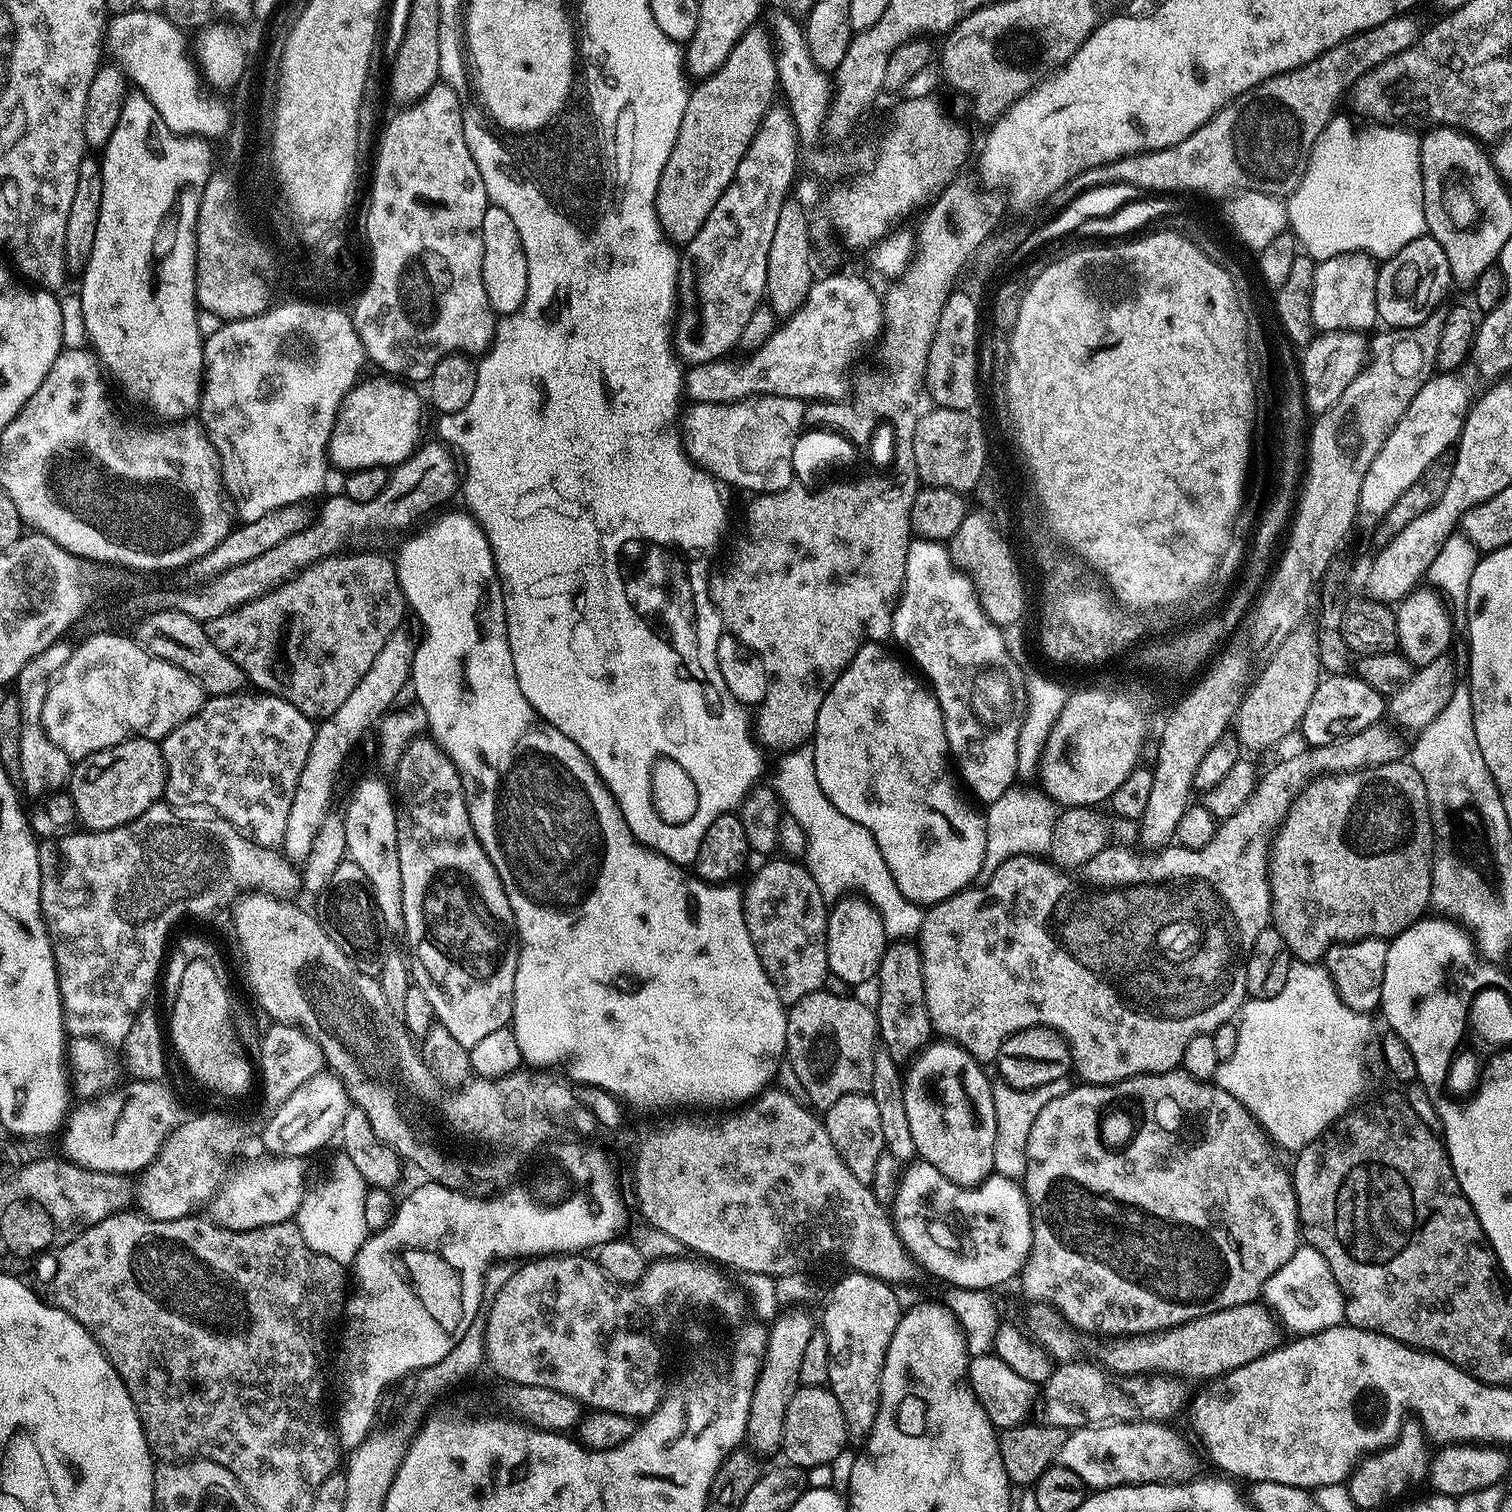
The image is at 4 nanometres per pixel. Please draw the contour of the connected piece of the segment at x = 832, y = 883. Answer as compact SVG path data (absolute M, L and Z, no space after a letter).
M811 743L783 753L777 760L780 761L776 764L770 787L776 791L786 815L794 818L794 822L802 826L802 834L806 834L808 845L802 860L814 882L818 882L818 890L822 890L824 901L835 902L849 894L859 894L878 910L889 941L908 942L919 937L925 909L900 893L872 832L854 822L854 818L846 818L846 814L842 814L842 810L838 810L838 806L834 806L834 802L822 794L822 786L818 786L814 770Z

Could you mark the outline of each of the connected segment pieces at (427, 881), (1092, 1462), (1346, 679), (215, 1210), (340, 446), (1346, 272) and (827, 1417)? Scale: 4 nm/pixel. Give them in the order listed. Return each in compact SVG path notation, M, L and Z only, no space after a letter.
M417 738L410 741L406 746L405 753L402 754L401 760L394 767L394 774L396 774L396 788L394 784L394 800L396 803L396 833L398 834L398 866L402 866L402 914L406 918L406 930L403 935L412 943L412 952L416 955L416 964L420 969L415 969L414 980L419 988L426 990L426 999L430 1001L430 1006L434 1006L434 1014L436 1015L438 1023L446 1030L450 1030L450 1035L460 1043L462 1046L472 1048L477 1042L481 1041L483 1037L489 1036L493 1030L502 1030L509 1027L512 1022L512 1007L514 1006L514 974L518 970L518 954L520 953L520 940L516 937L516 923L514 922L514 910L510 910L510 898L506 898L506 890L502 886L502 878L498 874L498 870L494 870L494 862L490 862L490 858L486 854L486 850L482 850L482 842L478 842L478 834L474 834L474 826L470 826L470 814L466 810L466 798L462 790L462 778L458 774L458 770L454 766L454 762L443 750L438 747L436 741L431 738Z
M1129 1420L1127 1422L1105 1422L1087 1428L1073 1428L1069 1431L1066 1442L1060 1451L1059 1463L1066 1465L1078 1478L1082 1478L1085 1488L1089 1490L1103 1490L1105 1488L1121 1488L1124 1484L1174 1484L1177 1482L1187 1482L1197 1475L1196 1472L1196 1452L1188 1445L1188 1440L1184 1436L1179 1436L1174 1429L1168 1428L1167 1423L1154 1420Z
M1328 674L1314 690L1314 698L1310 698L1310 706L1306 706L1306 714L1302 718L1298 732L1299 735L1304 735L1305 745L1317 748L1358 734L1371 724L1381 723L1385 716L1386 698L1381 692L1374 690L1374 686L1370 686L1356 674Z
M269 1155L268 1160L252 1160L229 1175L210 1201L211 1219L224 1228L245 1232L271 1224L287 1224L300 1209L306 1191L305 1161L299 1156Z
M376 374L373 380L361 379L348 391L336 411L332 437L328 443L328 458L333 469L344 468L345 473L370 466L397 466L417 450L421 443L420 423L424 420L424 404L415 387Z
M1347 252L1346 254L1338 254L1331 256L1329 260L1322 260L1317 263L1316 273L1314 274L1314 286L1312 287L1312 327L1320 332L1359 332L1363 333L1364 328L1368 328L1373 323L1377 323L1378 317L1376 315L1376 273L1378 271L1378 264L1373 257L1369 256L1367 252Z
M801 1388L790 1398L790 1406L786 1406L786 1422L784 1423L784 1447L782 1456L785 1456L791 1467L801 1470L820 1468L831 1460L836 1460L844 1452L844 1447L850 1444L846 1418L842 1414L842 1406L838 1398L834 1398L832 1389Z

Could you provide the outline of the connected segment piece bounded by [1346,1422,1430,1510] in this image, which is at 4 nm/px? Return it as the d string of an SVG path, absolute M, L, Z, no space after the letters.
M1405 1423L1400 1429L1400 1436L1393 1444L1378 1453L1364 1457L1353 1468L1352 1475L1346 1481L1350 1498L1356 1503L1357 1509L1380 1508L1387 1500L1396 1500L1403 1492L1410 1491L1415 1484L1423 1485L1428 1474L1429 1459L1430 1448L1421 1429L1415 1423Z

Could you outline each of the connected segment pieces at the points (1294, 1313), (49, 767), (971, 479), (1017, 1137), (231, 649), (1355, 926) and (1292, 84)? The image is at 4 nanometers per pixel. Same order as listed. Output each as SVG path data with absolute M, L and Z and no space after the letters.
M1307 1246L1297 1247L1290 1262L1286 1262L1286 1266L1279 1268L1266 1282L1262 1296L1267 1307L1292 1334L1321 1332L1345 1323L1342 1290L1338 1282L1334 1282L1334 1274L1330 1274L1326 1258Z
M57 642L51 644L42 654L30 658L26 666L16 675L14 681L15 695L20 697L22 706L22 782L23 791L29 792L35 798L43 797L45 794L59 792L68 783L74 771L74 761L54 746L42 726L42 706L46 702L46 694L50 690L53 680L56 679L57 672L66 666L70 658L73 645L71 643Z
M933 407L932 412L925 411L914 430L914 462L916 474L921 485L930 488L945 488L951 492L968 494L979 485L980 475L986 469L985 425L972 417L971 411L950 410Z
M1067 1079L1046 1082L1037 1088L1015 1088L1003 1082L993 1083L994 1094L994 1172L997 1176L1005 1176L1007 1180L1023 1181L1026 1174L1026 1142L1030 1138L1030 1126L1034 1126L1034 1118L1042 1111L1046 1102L1054 1102L1070 1087Z
M356 552L353 556L342 556L343 554L335 554L327 556L324 559L303 568L292 575L284 583L277 585L272 591L265 593L256 600L246 601L246 603L232 612L222 614L221 617L207 621L208 637L210 642L214 642L214 646L218 646L218 650L226 654L231 662L236 663L247 676L247 683L254 686L256 690L269 696L280 696L286 702L290 702L290 706L294 706L298 710L302 710L302 714L306 714L308 719L313 722L319 722L330 718L338 710L338 706L342 706L342 702L346 702L346 698L350 698L354 686L358 686L358 682L362 682L366 670L370 670L370 666L374 666L374 658L378 658L382 646L386 646L386 642L390 638L390 634L394 634L403 624L404 608L406 612L406 601L404 599L404 591L400 588L398 582L398 574L396 573L396 565L391 559L388 560L384 556L379 556L376 552Z
M1395 760L1373 768L1362 768L1359 772L1324 774L1305 785L1296 797L1270 840L1268 853L1268 890L1272 895L1271 927L1286 938L1286 946L1300 962L1320 962L1335 944L1353 944L1355 940L1391 938L1402 934L1429 911L1432 903L1432 815L1428 809L1428 785L1419 770L1411 762Z
M1408 14L1395 16L1370 30L1359 32L1349 40L1338 42L1338 46L1326 50L1321 56L1306 62L1300 68L1295 68L1293 72L1283 72L1246 90L1241 96L1231 100L1227 106L1219 108L1201 128L1190 134L1190 138L1157 152L1140 152L1137 156L1123 156L1112 164L1103 164L1101 168L1086 170L1070 178L1070 182L1062 186L1059 195L1064 198L1074 197L1088 188L1102 184L1126 183L1143 189L1148 194L1155 194L1160 188L1221 190L1227 184L1240 184L1277 191L1285 197L1300 185L1300 176L1308 164L1308 156L1312 153L1314 142L1332 120L1337 111L1336 102L1341 98L1342 92L1347 93L1358 77L1416 40L1418 27L1416 28L1415 22L1410 17Z

